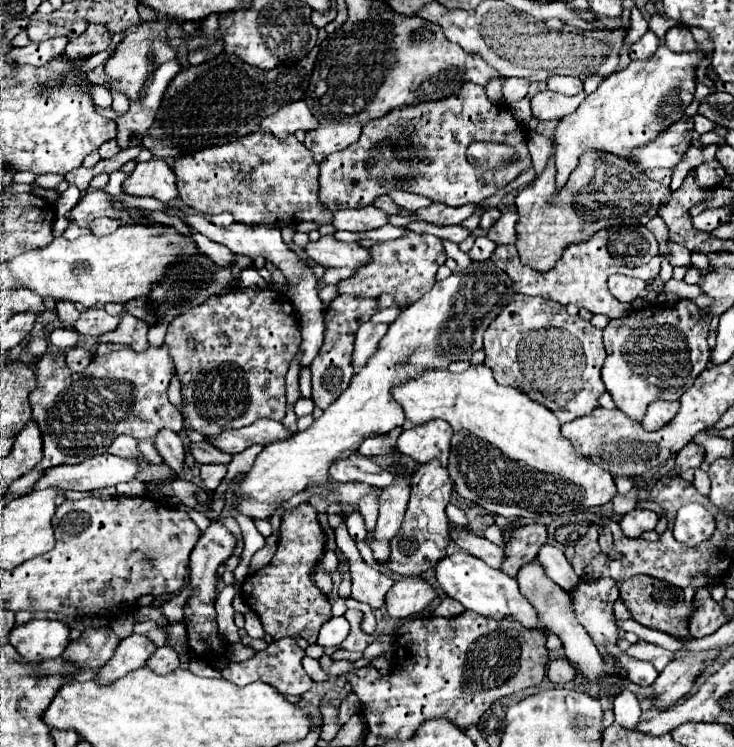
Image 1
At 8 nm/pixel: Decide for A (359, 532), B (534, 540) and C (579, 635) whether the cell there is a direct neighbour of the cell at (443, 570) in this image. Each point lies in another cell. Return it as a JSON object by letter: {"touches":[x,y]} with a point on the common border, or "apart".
{"A":"apart","B":{"touches":[507,574]},"C":{"touches":[531,605]}}

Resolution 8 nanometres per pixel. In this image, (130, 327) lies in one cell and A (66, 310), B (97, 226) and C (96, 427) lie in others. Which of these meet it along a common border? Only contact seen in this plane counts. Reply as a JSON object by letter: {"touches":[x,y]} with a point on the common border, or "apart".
{"A":"apart","B":"apart","C":{"touches":[136,350]}}

